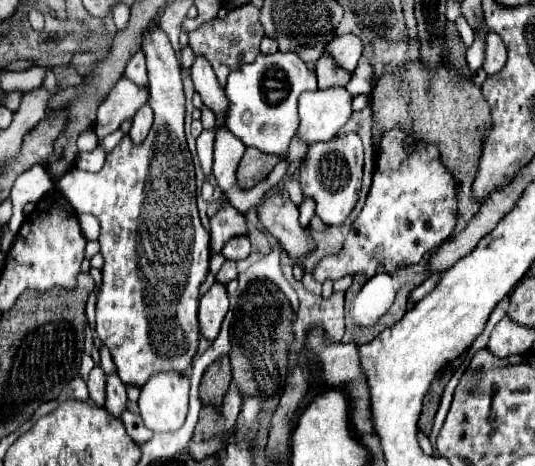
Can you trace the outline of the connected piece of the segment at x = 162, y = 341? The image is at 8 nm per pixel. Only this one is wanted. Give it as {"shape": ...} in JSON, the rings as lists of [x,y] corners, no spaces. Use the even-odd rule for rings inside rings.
{"shape":[[[151,28],[151,32],[145,34],[143,38],[143,52],[147,56],[147,72],[149,72],[149,104],[155,112],[155,122],[151,126],[151,132],[147,134],[147,138],[141,144],[135,144],[127,134],[123,136],[123,140],[107,154],[105,166],[99,172],[85,172],[85,170],[77,170],[73,168],[71,172],[67,172],[59,182],[57,182],[57,190],[67,198],[67,202],[73,206],[73,210],[77,214],[93,214],[99,224],[101,224],[101,236],[99,236],[99,244],[101,244],[101,256],[105,258],[105,266],[103,266],[103,284],[101,284],[101,292],[97,298],[97,306],[95,306],[95,332],[101,338],[101,342],[109,348],[113,362],[117,366],[117,374],[125,384],[131,386],[143,386],[149,376],[153,372],[159,370],[175,370],[177,372],[185,372],[185,368],[189,366],[189,362],[193,360],[195,352],[197,352],[197,344],[199,344],[199,324],[197,324],[197,302],[199,302],[199,288],[205,282],[207,274],[209,274],[209,258],[211,258],[211,250],[209,250],[209,232],[201,226],[199,222],[199,214],[197,214],[197,204],[195,204],[195,170],[193,170],[193,162],[191,162],[191,152],[187,148],[185,142],[185,132],[183,132],[183,122],[185,122],[185,94],[183,94],[183,84],[181,84],[181,70],[175,58],[175,52],[169,44],[169,38],[163,34],[163,30]]]}

